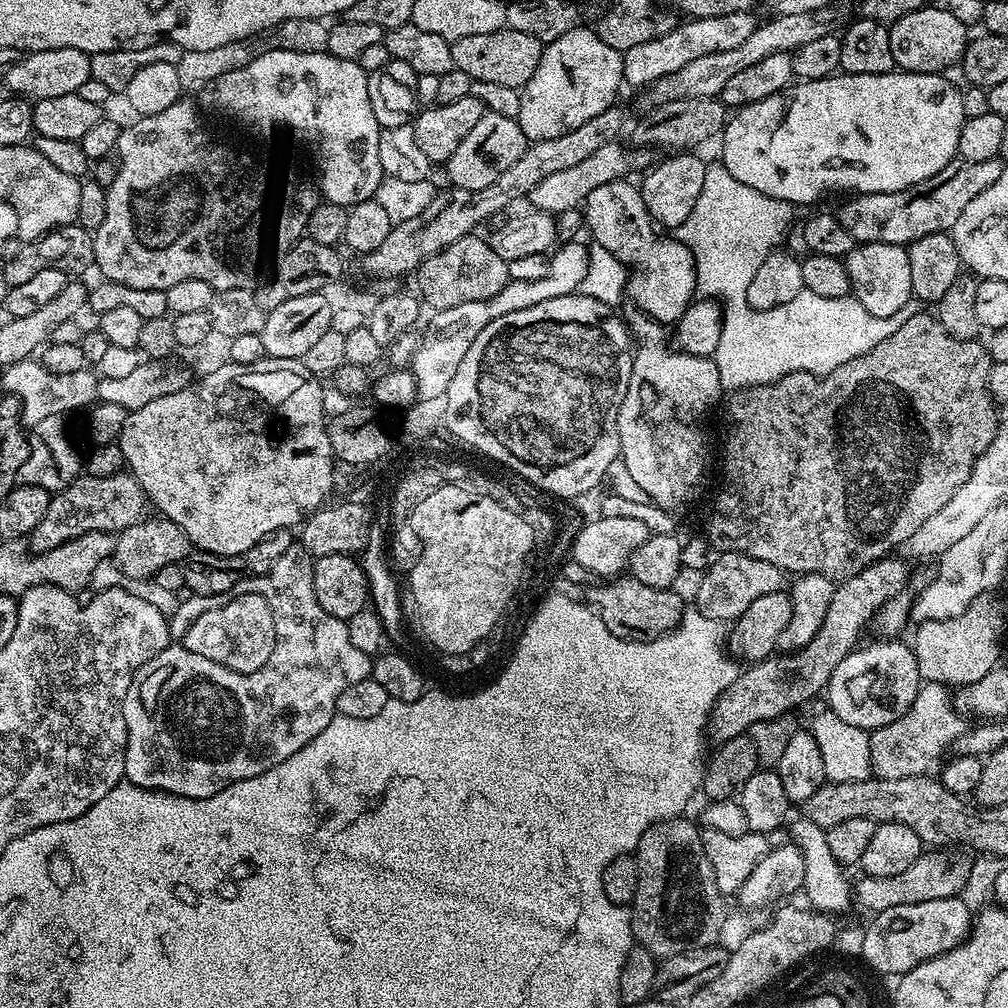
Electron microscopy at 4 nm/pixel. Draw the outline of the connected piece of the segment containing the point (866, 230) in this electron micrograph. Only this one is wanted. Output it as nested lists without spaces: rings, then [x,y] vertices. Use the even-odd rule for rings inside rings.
[[[954,158],[938,174],[897,192],[865,192],[853,195],[838,211],[842,226],[852,236],[853,241],[869,244],[910,245],[926,234],[948,232],[962,218],[962,210],[982,194],[989,186],[994,186],[1006,167],[1003,159],[987,160],[986,162],[970,162]]]

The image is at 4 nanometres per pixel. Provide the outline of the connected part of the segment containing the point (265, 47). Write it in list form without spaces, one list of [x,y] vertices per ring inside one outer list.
[[[284,19],[267,32],[249,36],[244,40],[235,40],[225,44],[225,46],[215,47],[214,50],[184,51],[181,61],[177,64],[180,82],[183,89],[190,90],[192,87],[193,90],[198,90],[213,81],[214,78],[228,74],[231,70],[240,70],[243,66],[248,66],[254,58],[274,50],[290,50],[292,53],[323,52],[328,47],[328,29],[329,27],[324,20]]]

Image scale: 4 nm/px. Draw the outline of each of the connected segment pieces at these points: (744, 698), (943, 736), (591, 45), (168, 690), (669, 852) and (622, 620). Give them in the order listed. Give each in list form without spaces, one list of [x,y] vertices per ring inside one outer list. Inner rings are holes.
[[[896,558],[875,560],[866,570],[854,574],[854,578],[839,581],[832,589],[830,610],[826,610],[826,618],[822,627],[806,646],[797,648],[795,652],[773,654],[764,660],[757,660],[741,671],[733,684],[716,699],[712,707],[712,715],[708,717],[706,732],[716,742],[723,742],[742,736],[756,722],[776,719],[795,713],[795,708],[803,706],[807,700],[823,693],[828,687],[834,670],[838,670],[838,662],[856,651],[861,643],[860,635],[864,632],[864,619],[871,617],[885,604],[894,593],[901,591],[904,579],[908,576],[908,568]]]
[[[925,683],[918,690],[910,710],[894,722],[881,728],[871,729],[870,762],[872,772],[881,780],[890,778],[910,778],[922,776],[933,771],[932,763],[951,749],[956,739],[966,731],[965,717],[957,711],[953,697],[943,684]]]
[[[574,27],[557,40],[544,44],[538,70],[534,70],[530,82],[520,92],[518,119],[522,130],[532,142],[558,138],[613,107],[623,84],[623,55],[606,46],[591,27]]]
[[[296,542],[293,543],[290,550],[286,550],[286,554],[282,554],[282,558],[278,558],[278,562],[274,562],[274,566],[265,576],[242,578],[236,583],[235,595],[240,596],[248,593],[261,595],[273,612],[274,630],[276,631],[273,653],[257,672],[250,674],[235,672],[234,669],[211,661],[208,655],[196,654],[184,648],[180,642],[169,643],[167,648],[163,648],[158,655],[147,660],[136,671],[136,677],[130,682],[130,690],[126,690],[124,699],[124,717],[128,731],[126,758],[124,759],[124,774],[127,783],[137,784],[139,788],[155,788],[157,792],[169,792],[175,796],[206,798],[218,794],[227,784],[254,778],[258,774],[278,766],[278,762],[286,762],[286,758],[290,758],[290,754],[298,754],[298,750],[302,750],[302,746],[306,746],[306,742],[318,738],[318,734],[322,734],[322,730],[326,730],[326,726],[330,726],[330,722],[338,715],[336,711],[338,694],[342,694],[342,690],[346,690],[346,686],[354,686],[354,682],[362,682],[371,677],[373,657],[362,654],[362,650],[357,650],[354,647],[354,642],[350,642],[348,625],[345,621],[326,614],[326,610],[322,610],[322,606],[318,606],[318,598],[314,598],[313,563],[314,557],[304,549],[303,544]]]
[[[684,819],[660,820],[650,826],[650,830],[642,834],[634,853],[638,866],[638,886],[630,905],[632,935],[639,947],[641,944],[657,958],[693,953],[698,948],[715,945],[721,939],[720,931],[724,928],[726,897],[718,890],[718,882],[714,882],[714,870],[710,866],[710,858],[706,858],[704,837],[695,823],[692,825]]]
[[[621,574],[607,582],[597,583],[587,592],[587,599],[594,605],[602,622],[606,622],[606,630],[623,640],[657,640],[671,632],[686,611],[684,600],[676,590],[646,586],[631,574]]]

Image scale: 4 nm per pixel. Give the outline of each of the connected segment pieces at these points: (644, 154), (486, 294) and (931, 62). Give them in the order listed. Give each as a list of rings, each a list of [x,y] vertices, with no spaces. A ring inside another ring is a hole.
[[[620,142],[598,146],[598,150],[594,150],[594,154],[589,154],[587,158],[582,158],[582,162],[569,166],[566,170],[558,170],[558,174],[549,174],[543,182],[538,182],[538,186],[534,186],[534,190],[530,190],[526,197],[527,203],[533,208],[553,214],[568,212],[571,208],[579,209],[584,199],[598,186],[631,177],[631,172],[639,173],[653,163],[654,158],[648,153],[651,151],[647,147],[631,147],[623,148]]]
[[[480,234],[463,236],[450,246],[446,246],[433,256],[420,261],[419,268],[414,273],[414,279],[420,283],[418,289],[425,305],[429,309],[439,310],[458,306],[461,302],[478,302],[498,294],[508,279],[508,261],[494,254],[491,243],[484,240]]]
[[[925,6],[914,10],[914,14],[906,14],[902,18],[898,18],[898,22],[890,25],[888,33],[890,34],[890,50],[894,54],[894,62],[897,69],[905,72],[930,72],[933,74],[944,74],[949,70],[951,64],[959,65],[964,59],[964,49],[970,43],[969,29],[962,22],[958,22],[958,18],[954,18],[954,14],[950,14],[947,7],[931,8]]]

